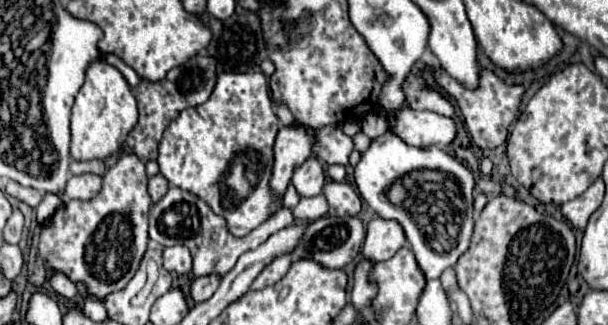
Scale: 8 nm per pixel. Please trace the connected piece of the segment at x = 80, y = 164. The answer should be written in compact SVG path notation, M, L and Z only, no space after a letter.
M91 159L91 161L71 161L71 173L79 175L79 173L95 173L95 175L103 175L105 173L105 161L101 159Z

